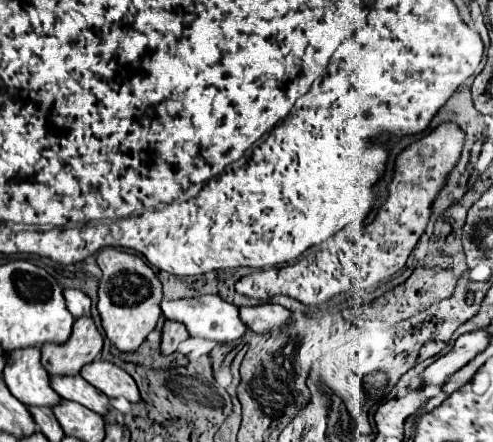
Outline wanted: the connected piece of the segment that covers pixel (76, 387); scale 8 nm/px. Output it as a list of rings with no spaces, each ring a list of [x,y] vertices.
[[[79,375],[51,377],[51,387],[63,399],[81,403],[81,405],[85,405],[87,409],[91,409],[99,415],[105,415],[109,411],[109,399],[101,391],[97,391],[91,383],[85,383],[85,379],[81,379]]]

